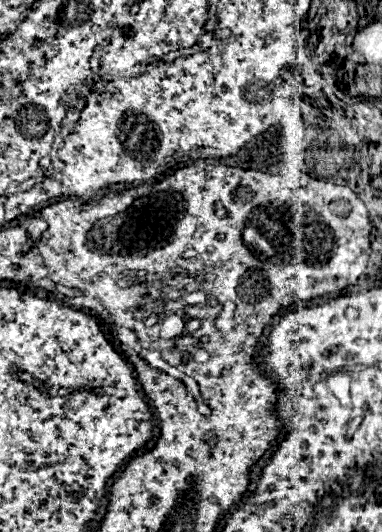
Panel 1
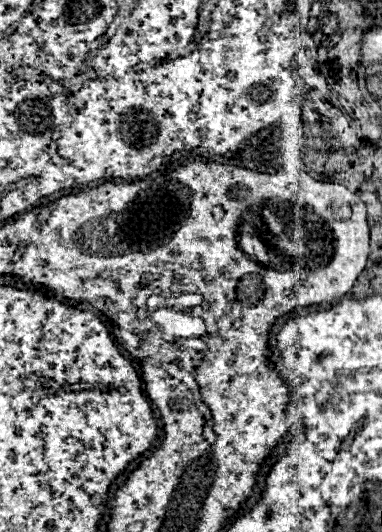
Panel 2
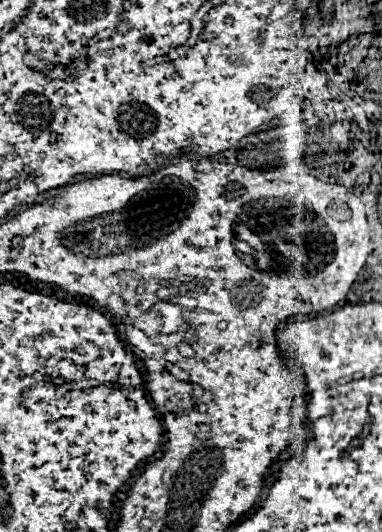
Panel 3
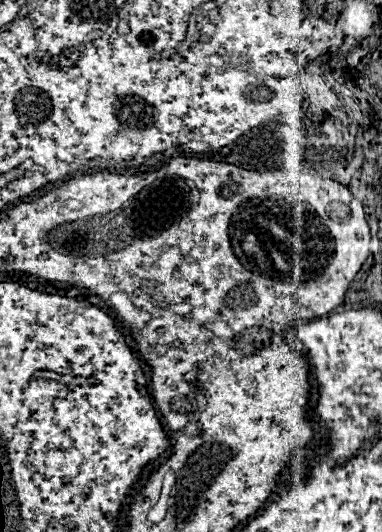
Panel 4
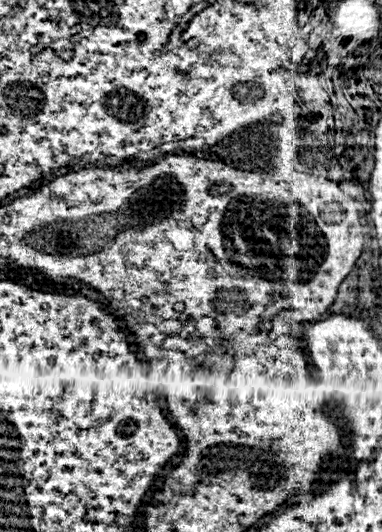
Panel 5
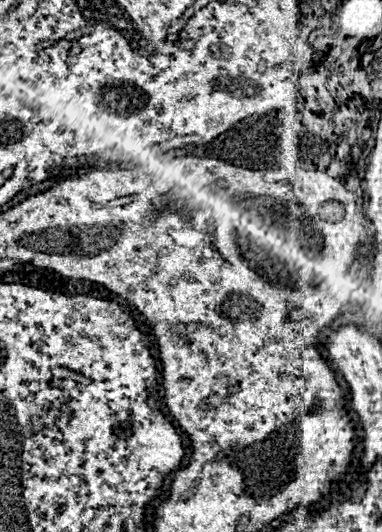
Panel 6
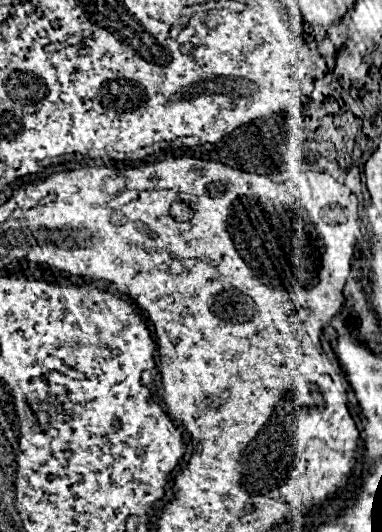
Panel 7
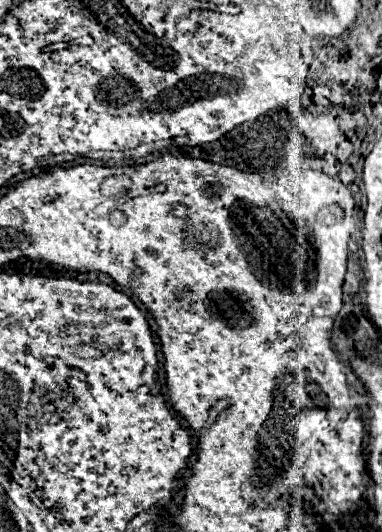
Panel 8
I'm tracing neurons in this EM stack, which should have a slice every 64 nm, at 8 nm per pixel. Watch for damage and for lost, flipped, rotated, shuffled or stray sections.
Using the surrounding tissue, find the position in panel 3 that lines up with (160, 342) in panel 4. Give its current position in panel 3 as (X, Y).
(160, 342)

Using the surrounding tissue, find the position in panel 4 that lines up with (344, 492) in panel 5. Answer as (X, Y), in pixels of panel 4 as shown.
(338, 491)

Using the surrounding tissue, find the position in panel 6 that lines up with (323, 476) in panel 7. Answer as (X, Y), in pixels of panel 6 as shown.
(328, 479)

